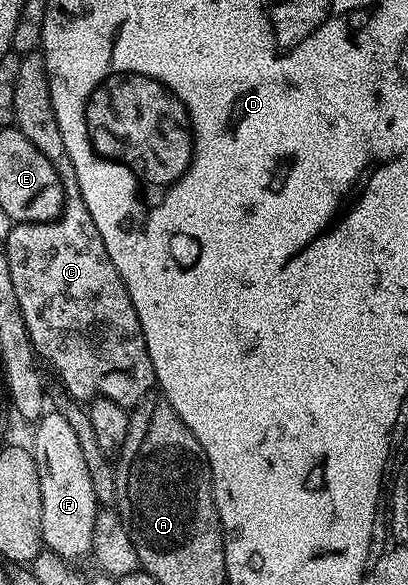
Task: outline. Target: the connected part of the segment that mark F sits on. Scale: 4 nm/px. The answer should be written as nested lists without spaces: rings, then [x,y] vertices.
[[[60,412],[43,414],[33,430],[32,453],[40,476],[45,549],[69,560],[89,559],[94,548],[94,529],[100,507],[96,488],[92,488],[92,479],[88,476],[88,464],[84,464],[84,452],[80,452],[80,440],[76,440],[76,431]]]

